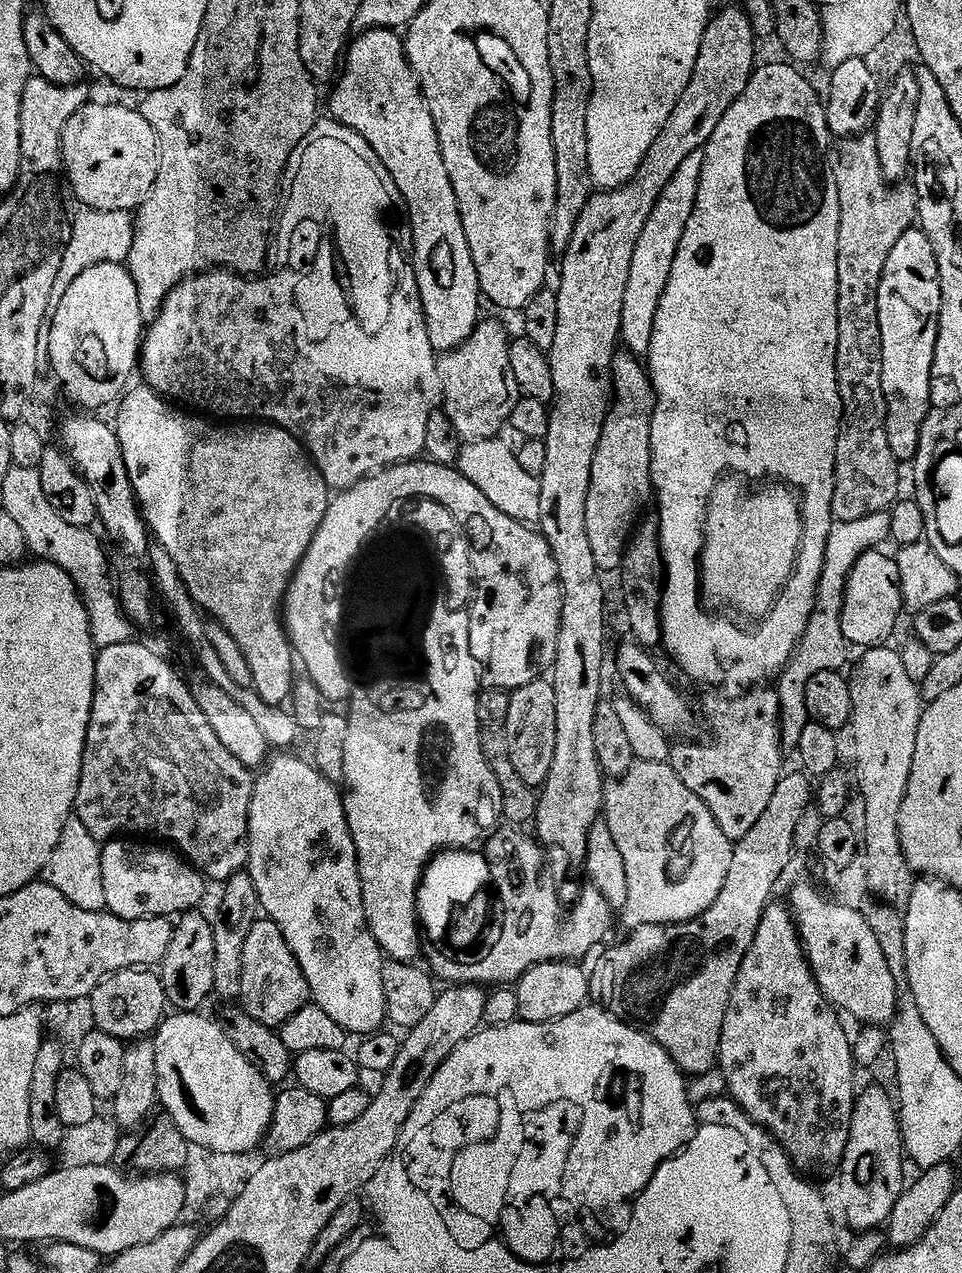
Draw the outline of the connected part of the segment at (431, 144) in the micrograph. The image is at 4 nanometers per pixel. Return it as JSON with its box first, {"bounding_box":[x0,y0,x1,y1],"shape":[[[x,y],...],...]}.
{"bounding_box":[331,28,482,350],"shape":[[[380,28],[377,32],[368,32],[365,36],[354,40],[347,49],[342,75],[335,81],[337,84],[332,92],[331,115],[349,124],[355,132],[363,134],[366,142],[372,144],[380,161],[390,170],[404,199],[404,207],[407,208],[412,252],[416,255],[416,263],[414,263],[416,281],[420,291],[420,301],[424,307],[424,325],[428,328],[428,337],[433,348],[450,350],[459,347],[475,331],[475,326],[481,319],[482,293],[478,270],[470,254],[470,242],[466,242],[466,230],[462,226],[458,198],[454,194],[454,186],[446,170],[446,162],[442,162],[438,130],[434,126],[434,118],[428,109],[428,102],[420,91],[420,81],[412,71],[411,64],[408,63],[403,39]]]}

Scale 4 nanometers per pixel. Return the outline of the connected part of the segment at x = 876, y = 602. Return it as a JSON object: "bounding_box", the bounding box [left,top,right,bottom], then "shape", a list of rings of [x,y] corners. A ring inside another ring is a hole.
{"bounding_box":[842,549,903,648],"shape":[[[883,549],[867,550],[856,560],[848,575],[844,590],[842,630],[845,641],[869,648],[883,643],[903,609],[901,572],[895,557],[884,554]]]}

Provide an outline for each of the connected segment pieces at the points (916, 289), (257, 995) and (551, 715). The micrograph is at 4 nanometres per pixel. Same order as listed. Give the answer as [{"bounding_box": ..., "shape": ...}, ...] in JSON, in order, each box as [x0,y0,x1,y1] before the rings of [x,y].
[{"bounding_box":[878,226,942,462],"shape":[[[908,226],[903,229],[903,232],[905,234],[910,234],[910,236],[906,238],[906,244],[908,244],[908,246],[910,246],[910,244],[920,244],[920,248],[918,248],[918,250],[906,250],[908,246],[904,244],[904,239],[902,239],[902,244],[897,244],[898,252],[896,252],[894,262],[892,262],[890,266],[894,266],[894,264],[896,264],[896,258],[900,258],[900,256],[912,256],[912,264],[910,264],[910,268],[906,268],[906,270],[910,270],[910,272],[908,272],[908,274],[888,274],[888,276],[886,276],[886,282],[880,282],[880,285],[878,286],[878,318],[880,319],[880,329],[882,330],[882,390],[884,391],[884,405],[888,411],[886,426],[888,427],[890,450],[894,450],[897,461],[900,462],[904,462],[904,460],[911,461],[913,457],[915,457],[916,447],[920,441],[920,431],[924,425],[924,417],[927,416],[930,407],[932,398],[932,363],[936,357],[936,330],[938,327],[937,321],[939,321],[940,318],[940,303],[942,302],[940,271],[938,270],[938,262],[936,261],[936,255],[934,254],[934,246],[928,240],[927,234],[925,234],[919,227]]]},{"bounding_box":[239,918,309,1026],"shape":[[[263,918],[257,924],[253,923],[244,936],[242,946],[242,986],[239,999],[244,1000],[243,1007],[248,1015],[253,1016],[258,1022],[269,1026],[279,1026],[290,1019],[298,1009],[304,1007],[309,999],[308,983],[302,974],[302,966],[296,961],[296,956],[290,950],[286,938],[282,934],[276,921],[271,918]]]},{"bounding_box":[502,679,557,790],"shape":[[[529,679],[528,683],[519,685],[509,695],[508,716],[502,721],[502,735],[504,743],[508,745],[510,762],[514,770],[518,770],[522,782],[526,782],[532,790],[539,789],[548,776],[550,762],[554,760],[557,737],[557,707],[554,690],[547,679],[536,679]]]}]

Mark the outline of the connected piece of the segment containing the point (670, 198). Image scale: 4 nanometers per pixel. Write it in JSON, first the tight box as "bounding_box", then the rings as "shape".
{"bounding_box":[620,154,704,358],"shape":[[[690,154],[684,159],[676,172],[676,179],[652,209],[652,215],[644,223],[644,229],[636,243],[634,258],[630,262],[630,282],[626,282],[626,298],[622,302],[620,338],[627,351],[637,358],[647,357],[650,350],[654,334],[654,318],[658,314],[658,306],[662,302],[662,294],[670,278],[672,260],[676,256],[684,233],[684,215],[691,212],[696,199],[696,185],[700,182],[703,165],[704,157],[700,154]]]}

